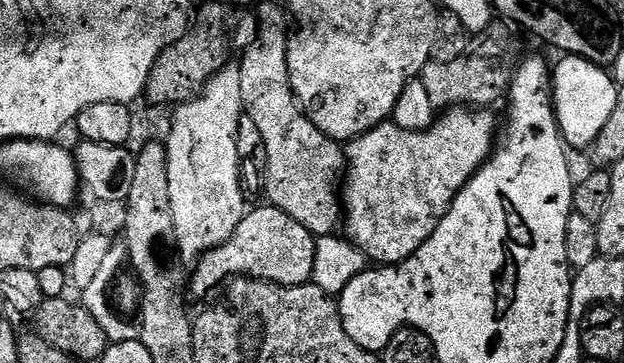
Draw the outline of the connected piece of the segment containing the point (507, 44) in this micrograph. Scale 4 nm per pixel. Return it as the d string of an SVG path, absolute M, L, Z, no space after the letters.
M497 17L466 55L457 55L454 59L430 59L419 78L431 96L433 108L448 109L458 105L472 105L483 109L493 105L489 103L495 102L500 95L502 98L508 92L513 75L526 54L524 37L526 38L523 29L514 19Z

